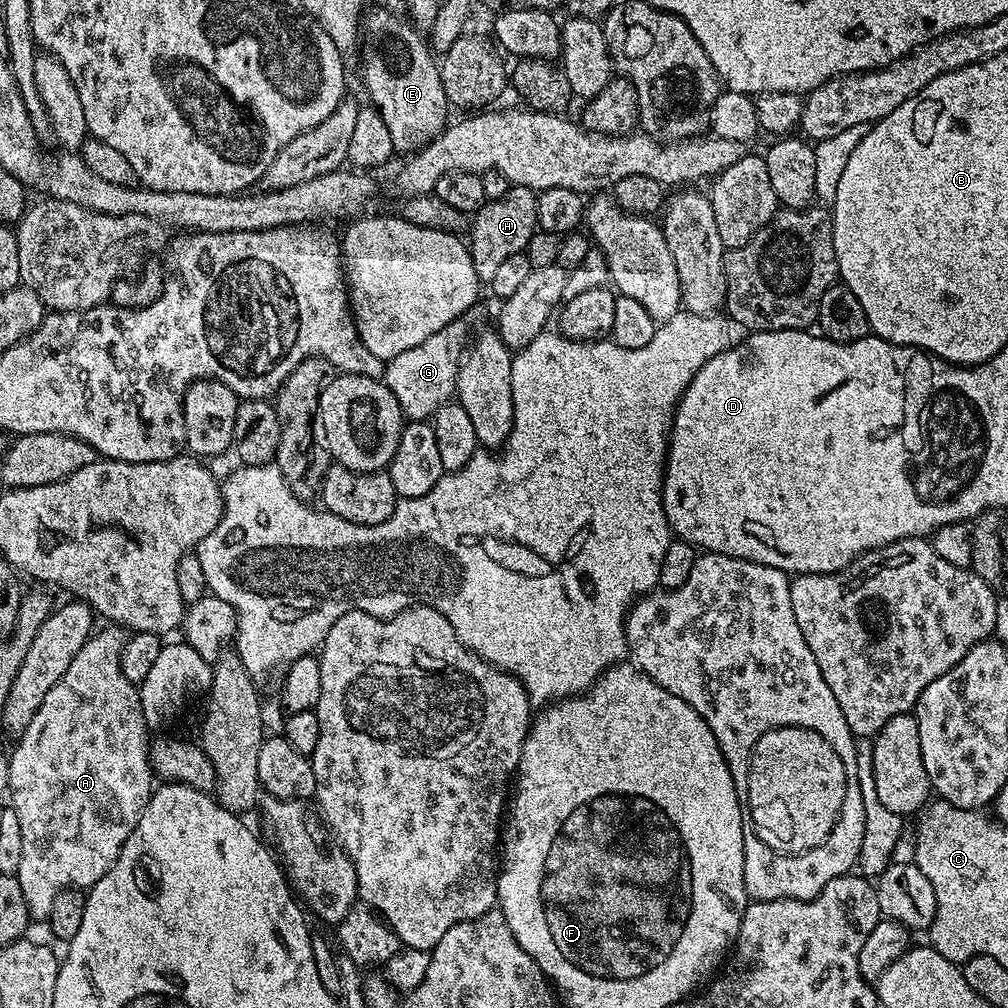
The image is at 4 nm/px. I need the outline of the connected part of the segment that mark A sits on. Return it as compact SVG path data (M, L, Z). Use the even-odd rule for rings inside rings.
M104 626L101 630L93 631L87 642L74 654L74 662L66 669L66 674L54 682L54 690L46 694L46 702L38 706L34 718L30 718L30 726L19 733L16 749L11 749L8 761L10 762L10 807L18 814L18 826L22 826L22 866L18 866L16 877L20 880L22 894L26 896L26 906L30 910L33 921L47 921L50 906L54 906L54 898L63 888L79 888L87 890L106 875L110 866L118 858L122 846L128 842L138 818L142 818L142 810L146 806L149 796L154 791L154 777L152 764L148 760L150 735L148 736L149 721L142 714L140 690L137 685L122 674L122 650L126 639L125 629L119 626Z

